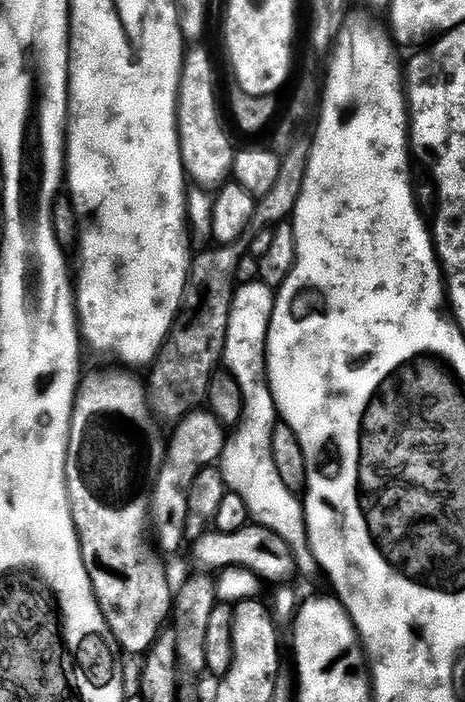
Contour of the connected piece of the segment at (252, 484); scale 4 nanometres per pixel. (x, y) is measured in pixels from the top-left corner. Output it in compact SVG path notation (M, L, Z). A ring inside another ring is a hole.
M249 411L243 417L244 429L233 440L231 437L225 443L224 455L220 457L218 467L224 475L228 491L239 494L242 502L246 502L252 520L286 541L299 574L301 572L304 576L317 575L318 565L312 548L308 545L308 523L304 517L301 497L287 488L275 465L272 448L276 426L274 420L277 420L278 416L275 411L270 411Z

